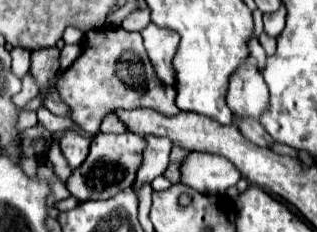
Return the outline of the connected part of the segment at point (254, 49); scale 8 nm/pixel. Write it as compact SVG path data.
M254 25L254 36L253 39L249 42L249 49L251 51L251 57L254 58L255 64L257 66L258 71L261 73L264 69L266 60L267 60L267 55L259 43L259 35L261 33L257 33L260 31L260 28Z

